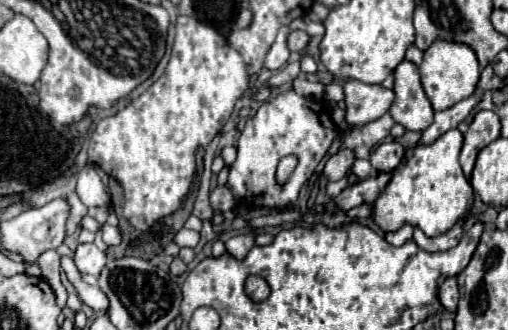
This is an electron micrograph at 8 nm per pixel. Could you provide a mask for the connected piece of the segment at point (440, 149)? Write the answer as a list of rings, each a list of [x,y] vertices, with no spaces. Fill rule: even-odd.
[[[458,129],[446,131],[432,145],[416,145],[416,147],[408,149],[406,157],[402,159],[402,165],[396,167],[390,183],[386,185],[386,189],[380,193],[380,197],[374,203],[376,225],[384,233],[392,233],[408,223],[412,227],[420,227],[428,237],[436,237],[436,235],[450,231],[458,221],[464,221],[468,211],[472,209],[472,203],[474,203],[474,189],[462,173],[462,167],[458,161],[460,149],[462,149],[462,133]]]

